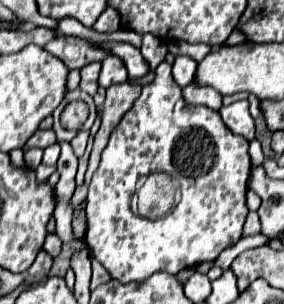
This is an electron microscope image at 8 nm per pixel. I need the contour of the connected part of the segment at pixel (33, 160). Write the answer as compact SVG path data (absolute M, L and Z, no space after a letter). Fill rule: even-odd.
M30 148L24 152L24 162L28 168L32 168L32 170L38 168L40 160L42 160L42 150L38 150L38 148Z

